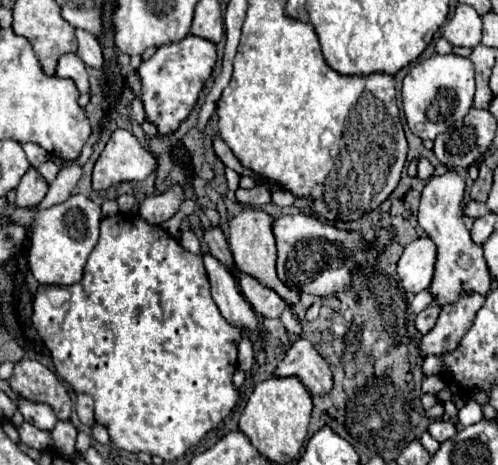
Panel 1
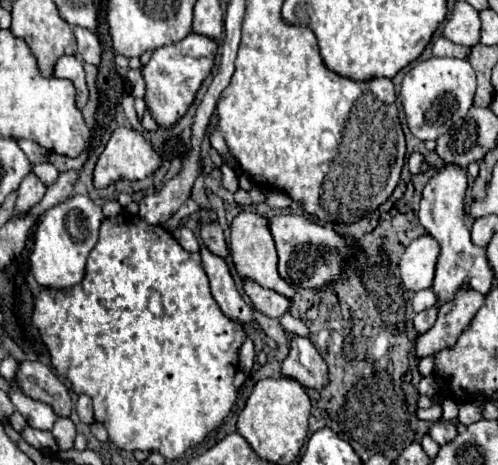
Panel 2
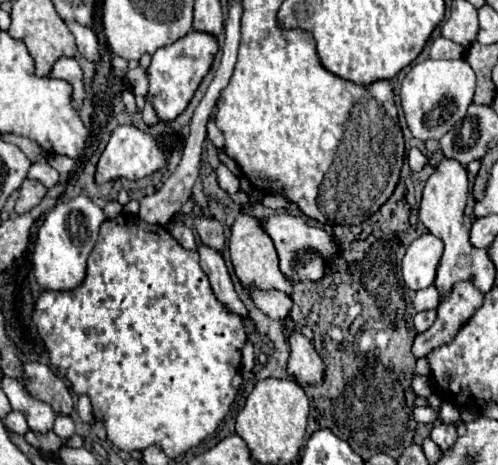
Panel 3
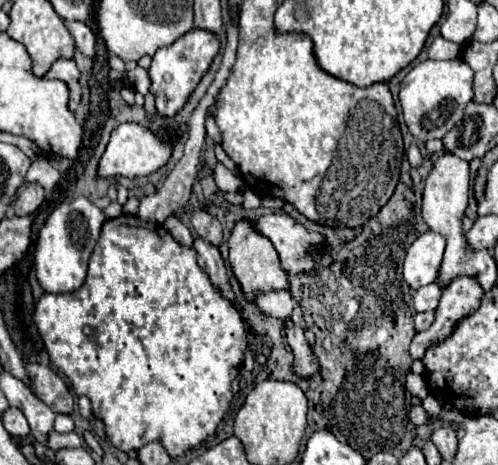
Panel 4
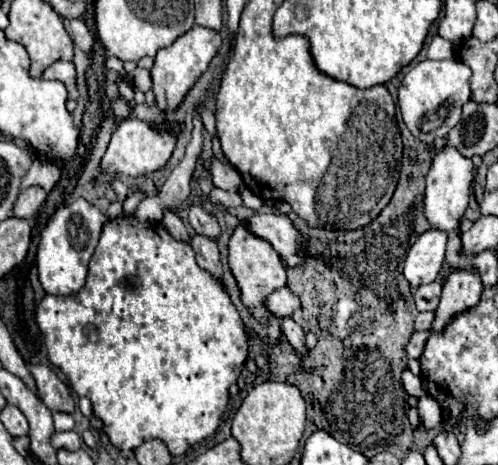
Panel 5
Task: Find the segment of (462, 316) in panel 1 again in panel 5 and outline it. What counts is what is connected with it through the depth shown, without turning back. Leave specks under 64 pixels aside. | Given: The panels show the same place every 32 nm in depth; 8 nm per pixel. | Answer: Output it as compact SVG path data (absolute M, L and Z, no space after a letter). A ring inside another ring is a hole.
M476 268L448 274L448 278L444 280L444 290L442 290L440 306L436 310L436 320L432 324L432 330L442 330L454 314L476 306L480 294L482 294L482 280ZM414 332L412 338L408 340L408 344L404 344L404 352L408 358L418 358L424 350L424 342L428 338L430 332Z

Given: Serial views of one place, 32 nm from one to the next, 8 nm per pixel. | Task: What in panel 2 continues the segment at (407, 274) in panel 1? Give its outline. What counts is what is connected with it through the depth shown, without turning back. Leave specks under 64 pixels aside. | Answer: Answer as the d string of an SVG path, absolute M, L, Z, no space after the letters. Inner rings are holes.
M424 234L416 238L404 252L400 260L400 276L410 292L418 292L432 286L436 260L440 256L440 244L432 236Z

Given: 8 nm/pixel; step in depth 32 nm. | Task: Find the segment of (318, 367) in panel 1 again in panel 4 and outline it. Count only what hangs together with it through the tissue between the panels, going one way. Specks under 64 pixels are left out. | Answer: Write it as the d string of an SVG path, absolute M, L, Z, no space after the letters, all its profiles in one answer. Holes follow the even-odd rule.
M284 320L284 330L286 330L288 344L296 356L294 372L300 376L318 374L318 364L316 364L316 358L312 354L312 348L308 346L308 342L304 338L304 330L300 326L296 326L292 320Z

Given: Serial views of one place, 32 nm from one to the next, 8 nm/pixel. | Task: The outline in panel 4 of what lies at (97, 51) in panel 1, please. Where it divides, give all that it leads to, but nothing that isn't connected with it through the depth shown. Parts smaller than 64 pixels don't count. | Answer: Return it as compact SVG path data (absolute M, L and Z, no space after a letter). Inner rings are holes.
M70 22L68 28L76 40L76 48L92 58L94 56L94 44L96 44L96 36L92 34L92 30L84 22Z

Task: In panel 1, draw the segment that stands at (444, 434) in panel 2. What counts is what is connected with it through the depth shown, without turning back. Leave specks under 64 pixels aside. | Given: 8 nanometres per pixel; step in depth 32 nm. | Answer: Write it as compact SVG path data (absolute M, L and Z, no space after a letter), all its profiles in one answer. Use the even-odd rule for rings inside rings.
M434 420L434 422L428 426L428 432L430 432L430 436L432 436L434 440L438 440L438 442L442 444L444 440L450 440L452 436L456 436L456 426L454 426L454 422L450 422L450 420Z

